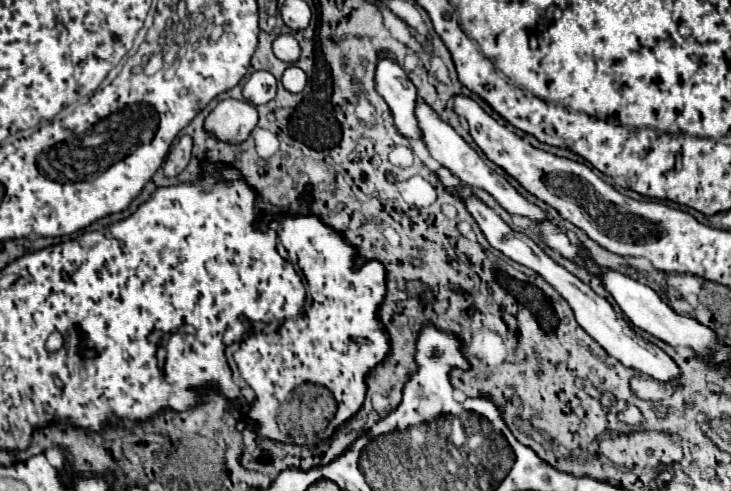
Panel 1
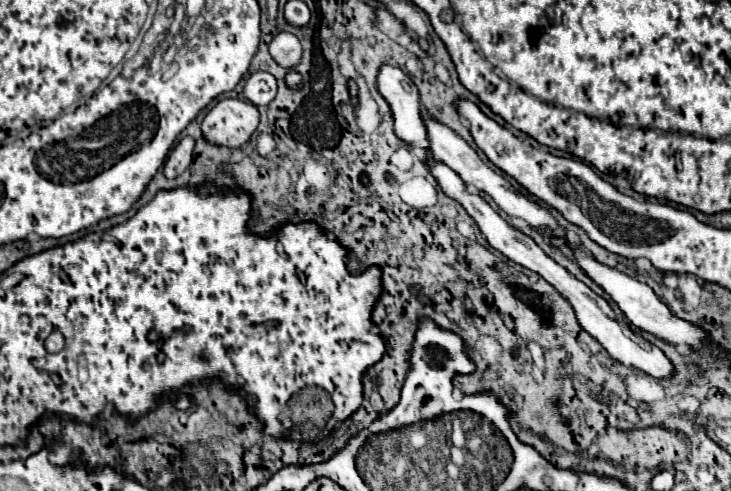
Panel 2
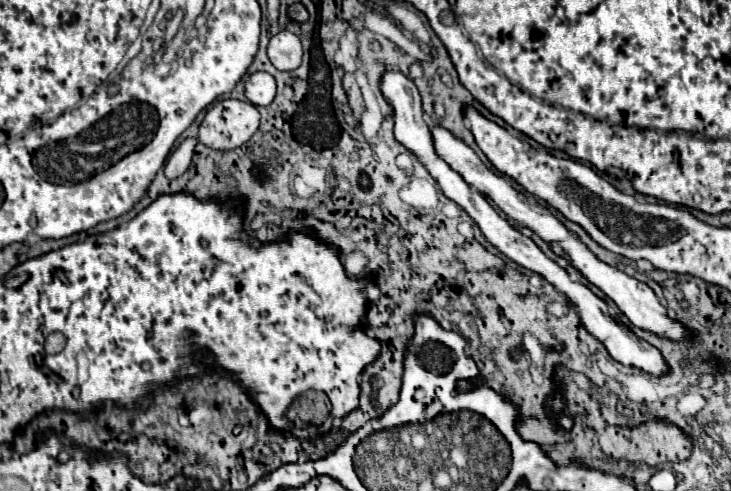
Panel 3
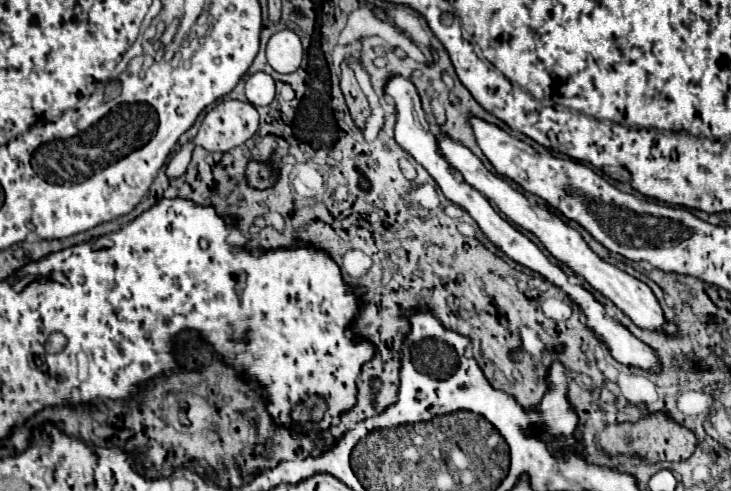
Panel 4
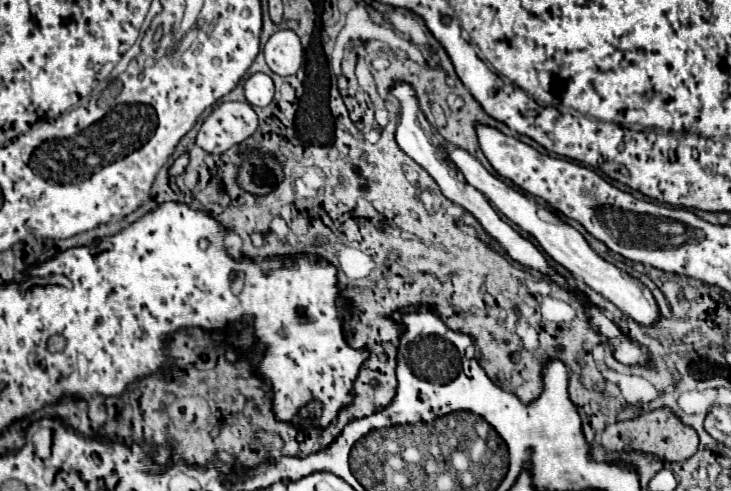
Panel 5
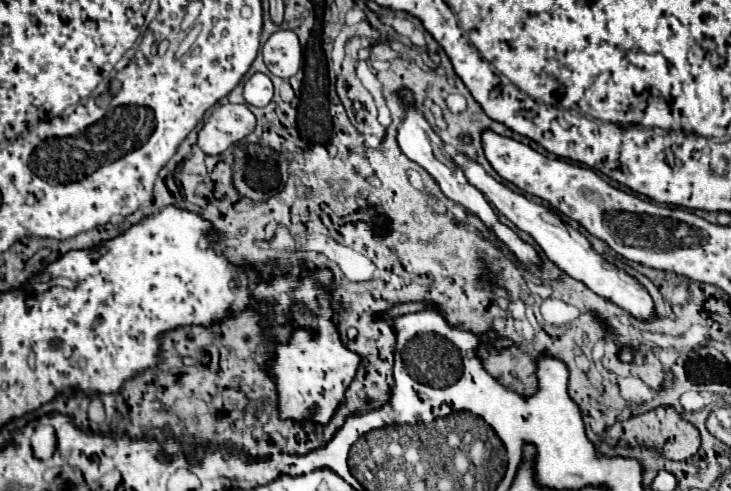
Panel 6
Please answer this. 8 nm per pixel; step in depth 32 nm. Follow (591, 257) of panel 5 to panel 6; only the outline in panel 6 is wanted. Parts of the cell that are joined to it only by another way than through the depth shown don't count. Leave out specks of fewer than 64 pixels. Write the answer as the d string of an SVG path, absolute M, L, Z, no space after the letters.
M456 152L452 156L452 160L464 170L464 176L466 180L476 186L484 196L486 200L500 212L504 214L512 224L516 224L520 230L524 230L526 234L530 234L538 246L544 250L544 254L556 264L560 266L566 274L570 274L574 280L582 280L592 292L596 292L598 296L614 302L616 306L620 306L624 312L632 314L634 318L642 320L642 322L648 322L652 318L656 318L656 310L654 310L654 302L652 302L652 296L648 294L648 290L636 280L632 278L630 274L626 274L624 270L616 268L614 264L606 262L598 252L592 250L590 242L576 230L572 228L570 224L566 224L554 210L538 204L538 202L532 202L528 200L524 194L508 188L506 184L494 180L490 174L486 174L486 170L472 158L468 158L466 154L462 152Z

